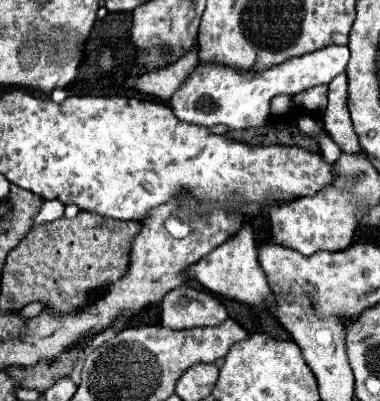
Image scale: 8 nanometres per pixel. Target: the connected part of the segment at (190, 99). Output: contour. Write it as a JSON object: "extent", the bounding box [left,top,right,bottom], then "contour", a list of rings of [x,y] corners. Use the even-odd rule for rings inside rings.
{"extent":[169,46,347,130],"contour":[[[329,46],[301,58],[287,60],[263,72],[235,72],[221,64],[199,64],[195,72],[191,72],[187,82],[179,88],[179,92],[171,96],[169,108],[177,114],[177,118],[205,128],[211,128],[215,124],[225,124],[231,130],[261,128],[271,116],[271,98],[279,94],[297,96],[309,88],[329,84],[335,76],[345,72],[347,62],[347,46]]]}

